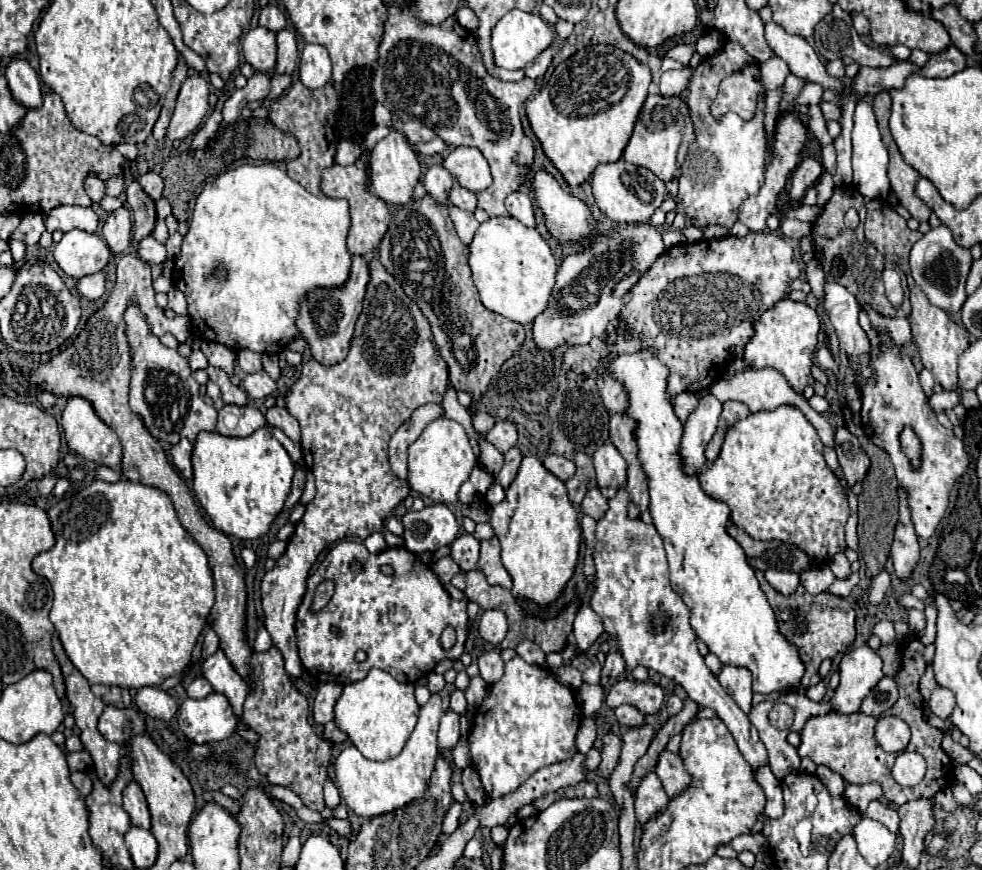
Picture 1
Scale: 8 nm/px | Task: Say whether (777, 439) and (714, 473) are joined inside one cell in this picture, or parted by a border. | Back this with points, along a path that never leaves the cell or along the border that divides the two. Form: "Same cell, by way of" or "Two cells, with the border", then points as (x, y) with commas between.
Same cell, by way of (751, 452), (739, 472)

